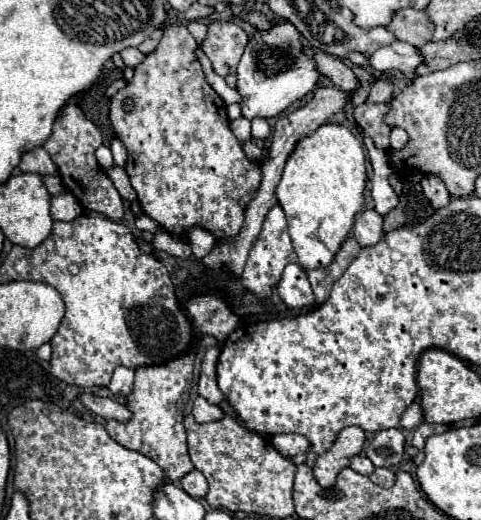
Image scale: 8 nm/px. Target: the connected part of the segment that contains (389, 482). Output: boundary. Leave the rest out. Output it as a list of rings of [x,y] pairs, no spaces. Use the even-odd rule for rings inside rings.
[[[377,467],[369,478],[382,488],[390,488],[395,482],[395,474],[390,469],[384,467]]]

